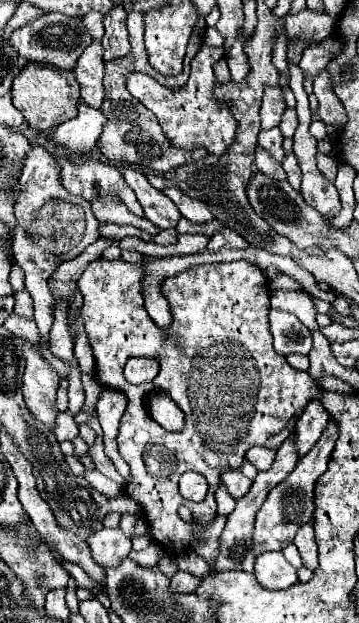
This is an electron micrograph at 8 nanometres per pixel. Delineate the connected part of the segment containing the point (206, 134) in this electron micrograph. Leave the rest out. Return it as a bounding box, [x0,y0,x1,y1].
[128,44,236,156]

